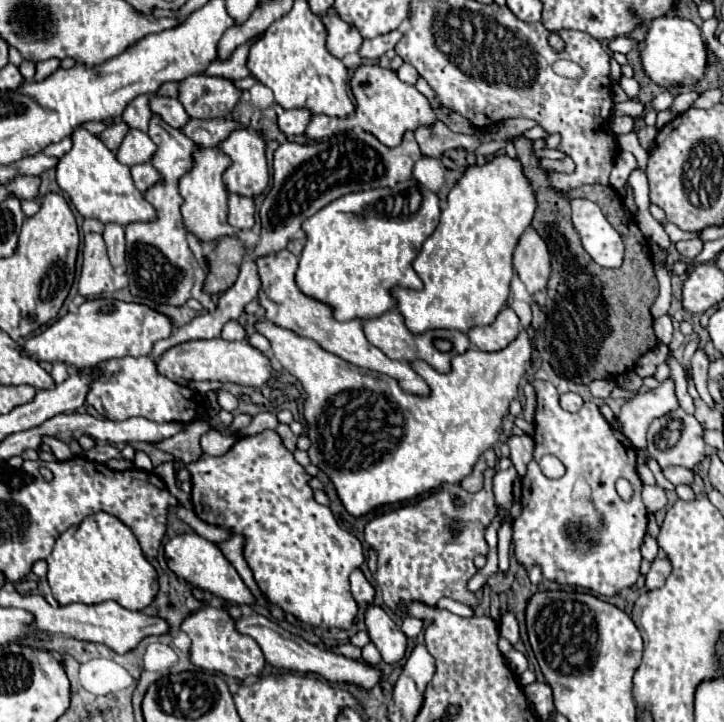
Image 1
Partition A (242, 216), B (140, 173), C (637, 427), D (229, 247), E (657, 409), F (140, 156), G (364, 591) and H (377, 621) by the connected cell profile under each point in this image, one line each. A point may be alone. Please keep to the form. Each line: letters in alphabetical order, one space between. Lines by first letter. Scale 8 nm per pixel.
A
B
C E
D
F
G
H

